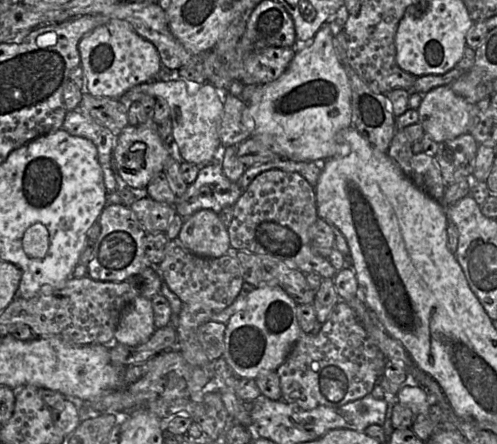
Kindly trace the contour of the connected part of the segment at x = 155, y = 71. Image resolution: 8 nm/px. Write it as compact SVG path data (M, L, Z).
M111 19L86 34L79 41L78 50L85 75L85 91L97 98L120 99L134 86L158 79L162 69L156 47L121 19Z

